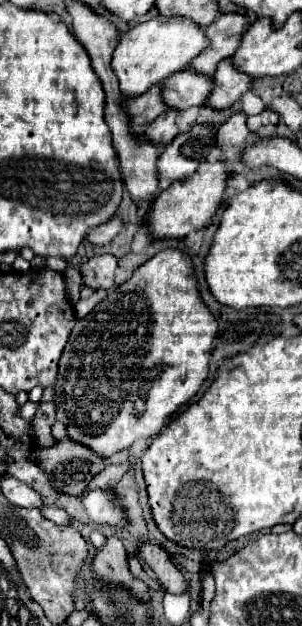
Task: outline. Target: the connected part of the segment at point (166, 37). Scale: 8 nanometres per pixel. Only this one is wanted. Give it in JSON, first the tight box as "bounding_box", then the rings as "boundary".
{"bounding_box":[111,18,207,98],"boundary":[[[153,18],[137,24],[121,34],[113,52],[111,68],[119,80],[119,90],[125,98],[133,98],[149,90],[153,84],[161,84],[167,76],[185,70],[189,62],[207,46],[203,28],[187,18]]]}

